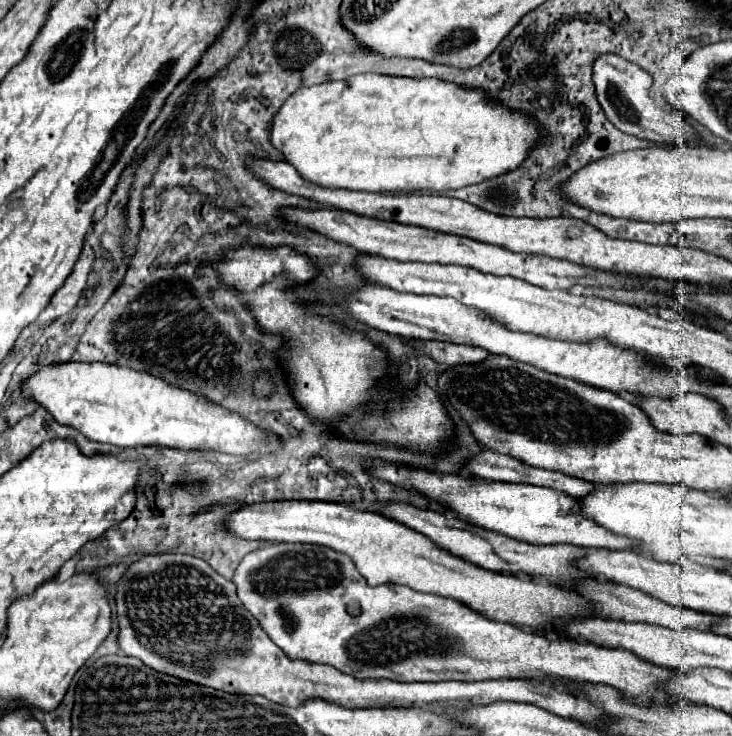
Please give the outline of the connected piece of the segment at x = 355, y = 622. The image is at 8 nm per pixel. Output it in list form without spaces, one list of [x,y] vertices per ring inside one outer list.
[[[265,544],[253,552],[249,552],[237,566],[235,574],[233,574],[233,582],[237,586],[237,594],[239,600],[243,602],[243,606],[255,616],[255,620],[259,620],[261,628],[271,636],[271,640],[285,650],[287,656],[291,658],[299,658],[299,660],[309,660],[309,662],[319,662],[319,664],[329,664],[335,666],[337,670],[351,674],[355,678],[389,678],[389,680],[397,680],[397,682],[441,682],[441,680],[463,680],[463,682],[473,682],[473,680],[497,680],[497,678],[531,678],[531,680],[577,680],[577,682],[601,682],[607,686],[613,686],[617,690],[621,690],[625,696],[631,696],[639,702],[649,702],[649,700],[657,700],[657,702],[667,702],[671,700],[669,696],[663,696],[657,690],[657,682],[667,680],[673,670],[671,668],[661,668],[655,666],[651,662],[645,662],[641,658],[637,658],[635,654],[631,654],[629,650],[621,650],[621,648],[603,648],[603,646],[595,646],[595,644],[587,644],[587,642],[577,642],[577,640],[565,640],[565,638],[555,638],[555,636],[547,636],[547,634],[539,634],[539,632],[525,632],[519,626],[513,624],[503,624],[497,620],[489,620],[487,616],[475,612],[473,608],[467,608],[463,602],[453,600],[453,598],[445,598],[445,596],[435,596],[435,594],[427,594],[427,592],[415,592],[413,588],[407,588],[403,584],[379,584],[379,586],[369,586],[367,580],[359,574],[359,570],[355,568],[355,564],[351,562],[349,556],[339,554],[331,548],[325,546],[317,546],[317,544]]]

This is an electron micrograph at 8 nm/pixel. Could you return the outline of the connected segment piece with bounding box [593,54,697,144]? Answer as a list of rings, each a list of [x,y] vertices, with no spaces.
[[[603,54],[597,56],[593,62],[593,82],[597,88],[597,100],[607,112],[607,118],[627,134],[637,138],[647,138],[655,144],[687,144],[697,140],[697,132],[683,120],[683,114],[669,114],[657,108],[657,104],[649,98],[651,76],[641,70],[637,64],[627,62],[617,54]]]

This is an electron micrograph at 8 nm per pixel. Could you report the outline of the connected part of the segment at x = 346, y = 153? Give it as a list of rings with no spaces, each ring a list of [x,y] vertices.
[[[357,74],[347,80],[333,80],[329,84],[315,84],[309,88],[299,88],[295,94],[283,102],[279,112],[271,122],[271,144],[285,156],[285,160],[299,170],[305,180],[313,184],[321,184],[327,188],[351,188],[359,192],[387,192],[387,194],[409,194],[409,192],[445,192],[457,190],[463,186],[479,184],[483,180],[491,180],[491,176],[499,176],[503,172],[511,172],[527,160],[527,156],[535,150],[535,146],[543,140],[543,126],[535,124],[531,116],[523,116],[521,112],[511,112],[503,108],[503,104],[487,104],[487,94],[479,92],[479,88],[459,88],[457,84],[439,80],[439,78],[407,78],[407,76],[383,76],[383,74]]]

